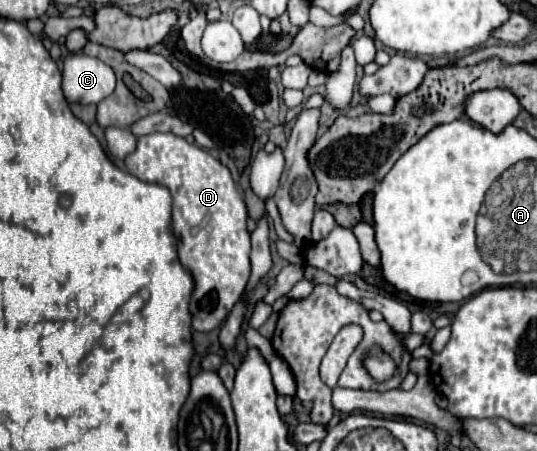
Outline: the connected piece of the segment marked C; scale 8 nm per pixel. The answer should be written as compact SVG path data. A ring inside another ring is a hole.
M82 52L70 54L64 60L62 90L68 102L98 104L114 92L114 70L98 58L90 58Z

